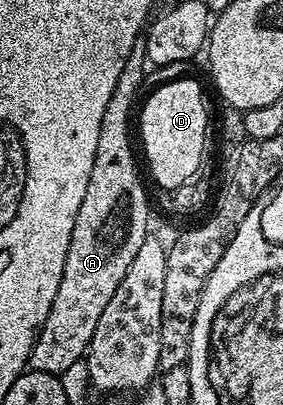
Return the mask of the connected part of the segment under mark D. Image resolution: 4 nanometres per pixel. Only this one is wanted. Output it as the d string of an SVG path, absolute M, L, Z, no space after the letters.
M181 77L178 81L169 81L166 85L161 85L149 98L145 101L145 106L140 106L139 117L141 113L141 141L139 137L139 145L145 148L145 161L149 164L149 173L153 176L153 181L158 185L158 190L164 191L174 189L183 183L187 183L187 179L191 179L191 175L195 175L202 168L201 160L205 157L205 136L209 133L209 109L205 106L205 93L201 90L201 85L193 77Z

